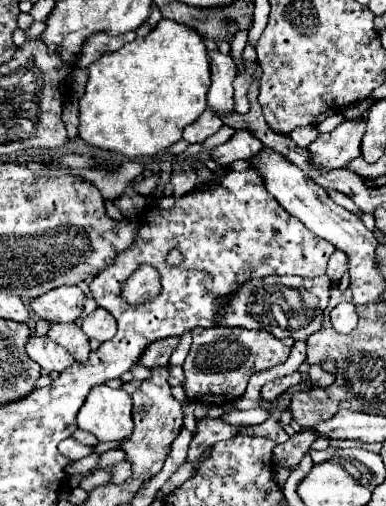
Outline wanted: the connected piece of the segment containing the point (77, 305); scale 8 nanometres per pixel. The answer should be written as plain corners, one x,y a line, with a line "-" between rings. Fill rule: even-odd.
61,286
35,298
31,308
39,318
51,322
73,322
81,314
83,302
85,292
79,286

